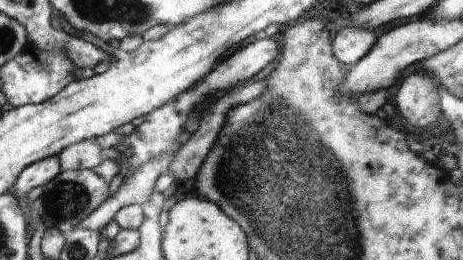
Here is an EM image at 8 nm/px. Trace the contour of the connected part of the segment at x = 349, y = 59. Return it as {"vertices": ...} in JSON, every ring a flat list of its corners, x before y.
{"vertices":[[354,24,342,25,331,42,333,55,342,64,352,66,372,50,376,41,377,38,370,29,356,27]]}

